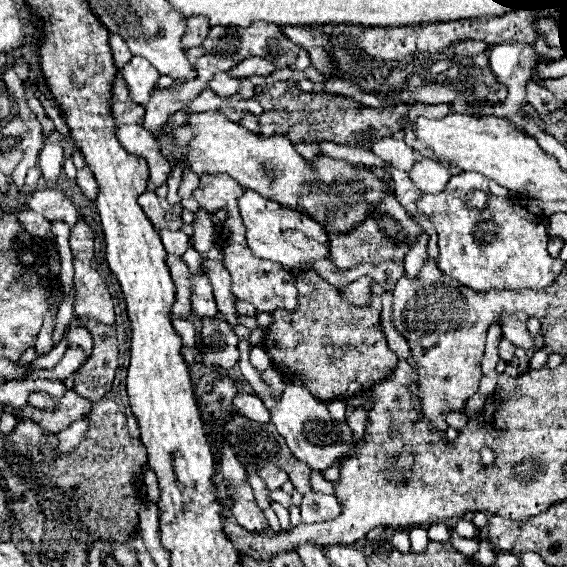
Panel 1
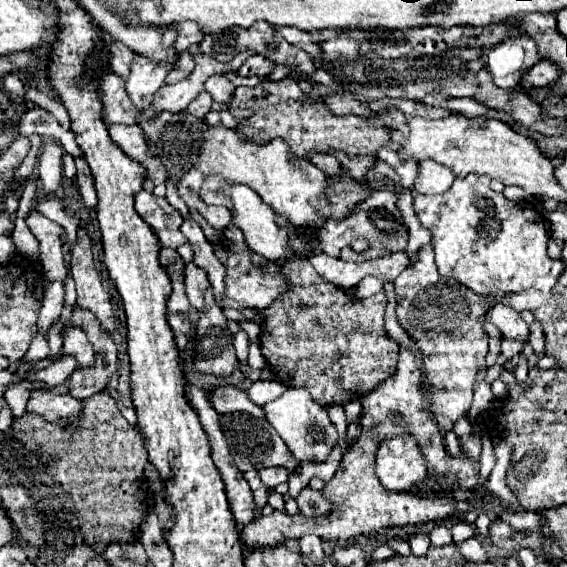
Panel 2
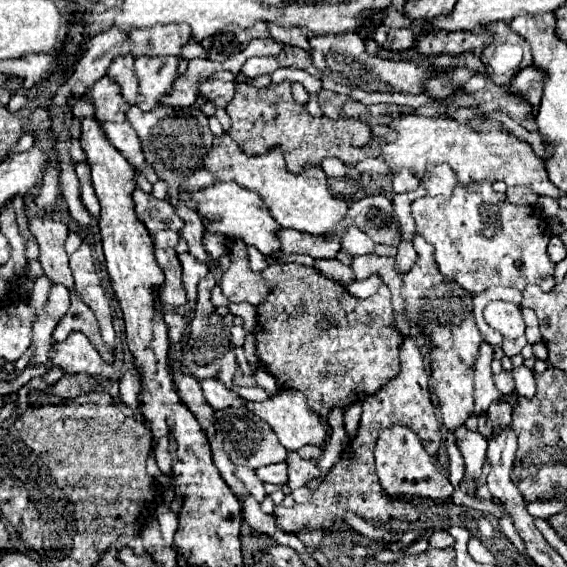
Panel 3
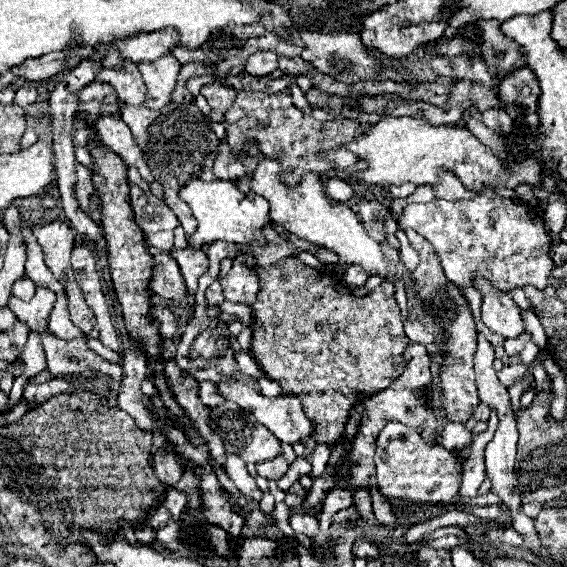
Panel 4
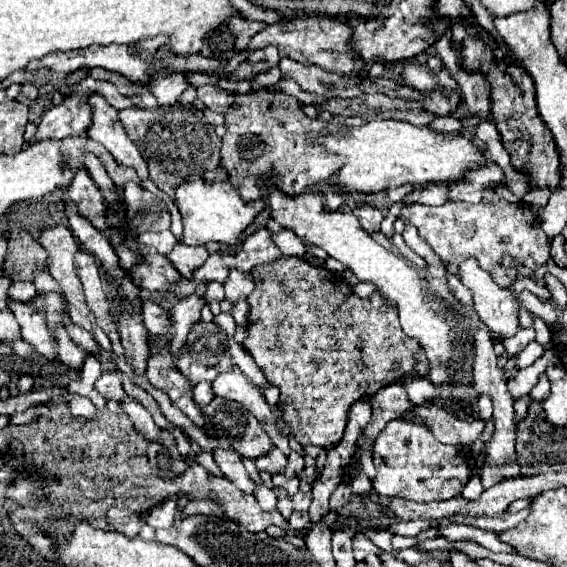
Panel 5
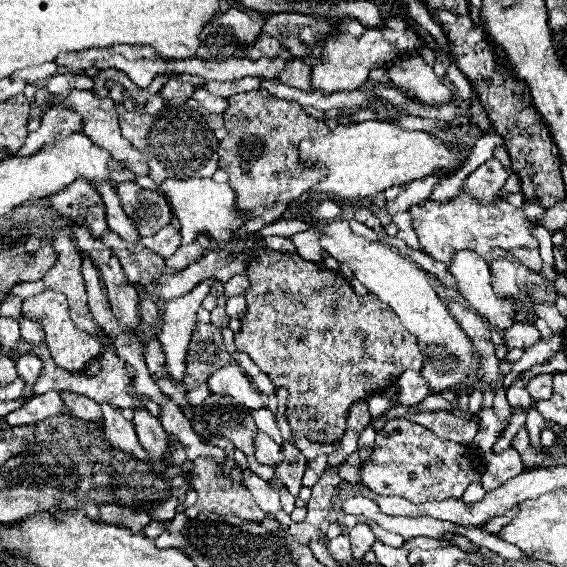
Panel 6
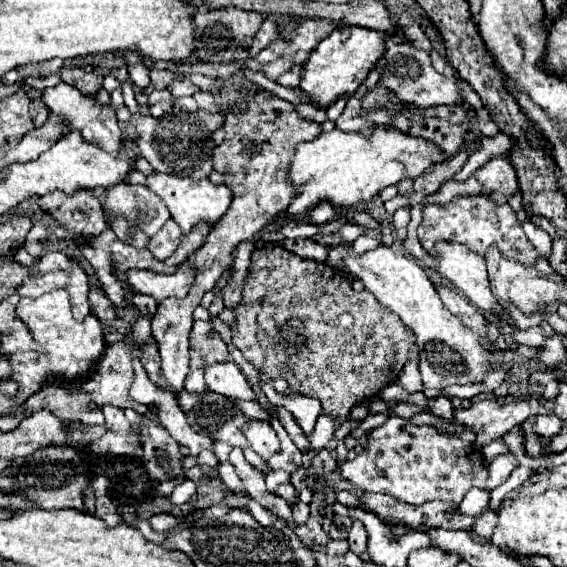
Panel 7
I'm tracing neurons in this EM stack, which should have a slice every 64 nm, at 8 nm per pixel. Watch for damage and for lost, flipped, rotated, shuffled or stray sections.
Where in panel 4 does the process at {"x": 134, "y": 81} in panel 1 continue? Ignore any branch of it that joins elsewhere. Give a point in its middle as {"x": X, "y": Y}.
{"x": 161, "y": 77}

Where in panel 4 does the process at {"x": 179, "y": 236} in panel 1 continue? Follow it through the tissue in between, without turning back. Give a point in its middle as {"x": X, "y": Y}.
{"x": 164, "y": 241}

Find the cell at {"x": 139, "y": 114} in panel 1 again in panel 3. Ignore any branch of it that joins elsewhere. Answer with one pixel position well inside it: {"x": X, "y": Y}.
{"x": 110, "y": 105}

